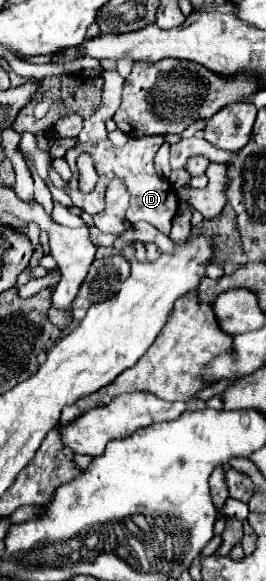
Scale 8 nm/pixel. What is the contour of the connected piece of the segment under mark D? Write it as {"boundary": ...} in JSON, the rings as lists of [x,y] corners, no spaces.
{"boundary":[[[144,136],[144,138],[130,138],[128,144],[122,146],[122,148],[114,148],[110,140],[106,140],[106,142],[88,142],[88,144],[80,144],[76,148],[70,148],[64,156],[70,166],[74,166],[76,158],[80,154],[90,154],[92,160],[94,160],[94,168],[100,176],[100,180],[98,180],[98,184],[92,192],[82,192],[78,188],[78,182],[70,180],[72,204],[86,210],[88,214],[98,214],[98,208],[106,208],[104,198],[106,198],[108,184],[112,182],[112,178],[120,178],[126,184],[126,190],[130,194],[130,206],[128,206],[128,212],[126,212],[126,220],[130,224],[144,220],[144,222],[150,222],[152,226],[156,226],[160,232],[168,234],[170,228],[172,228],[172,220],[178,214],[178,194],[170,186],[168,180],[160,178],[154,172],[154,156],[156,156],[158,148],[162,146],[162,142],[164,142],[164,136]]]}

